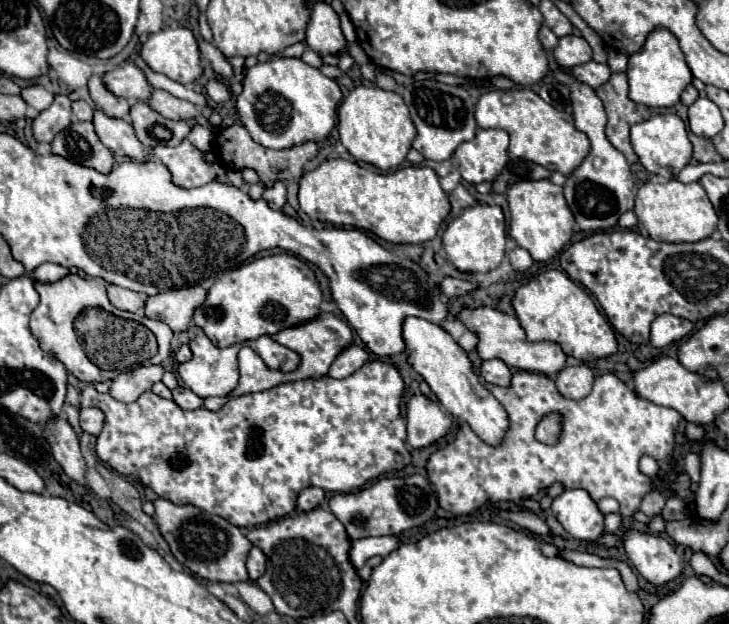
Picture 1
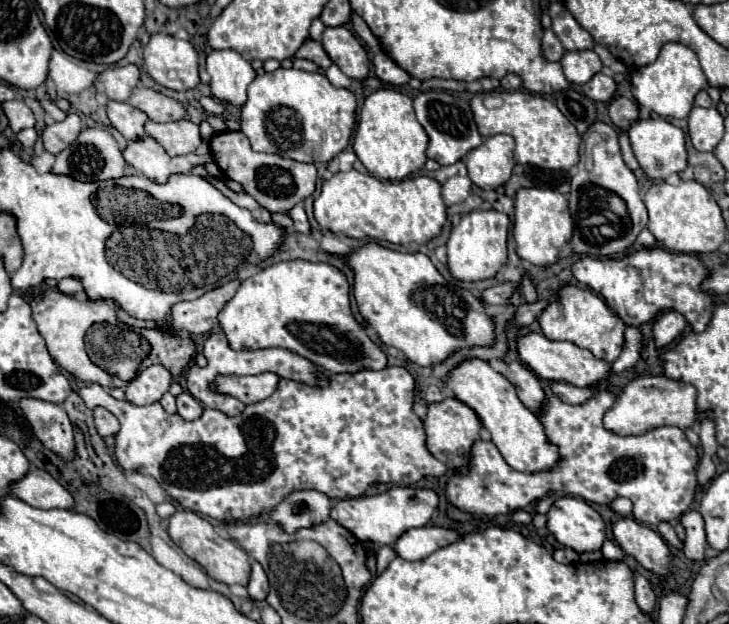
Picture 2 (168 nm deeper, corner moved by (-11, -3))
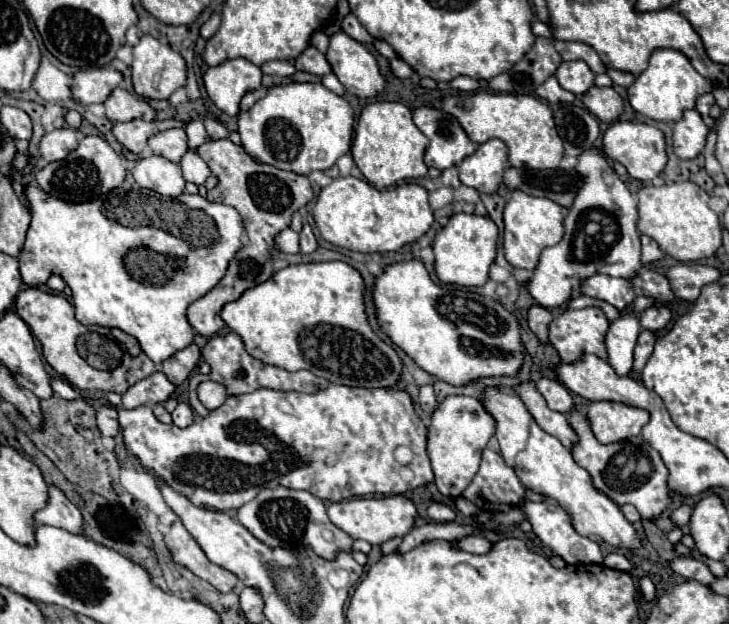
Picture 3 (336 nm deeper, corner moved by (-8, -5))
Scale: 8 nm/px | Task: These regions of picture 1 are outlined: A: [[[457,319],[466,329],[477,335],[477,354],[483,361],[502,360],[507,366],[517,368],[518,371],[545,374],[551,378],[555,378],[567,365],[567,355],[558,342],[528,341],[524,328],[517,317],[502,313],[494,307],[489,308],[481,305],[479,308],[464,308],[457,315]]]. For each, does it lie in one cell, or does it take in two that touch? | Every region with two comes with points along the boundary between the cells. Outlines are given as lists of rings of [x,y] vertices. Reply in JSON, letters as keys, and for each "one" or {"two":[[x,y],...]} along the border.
{"A":"one"}

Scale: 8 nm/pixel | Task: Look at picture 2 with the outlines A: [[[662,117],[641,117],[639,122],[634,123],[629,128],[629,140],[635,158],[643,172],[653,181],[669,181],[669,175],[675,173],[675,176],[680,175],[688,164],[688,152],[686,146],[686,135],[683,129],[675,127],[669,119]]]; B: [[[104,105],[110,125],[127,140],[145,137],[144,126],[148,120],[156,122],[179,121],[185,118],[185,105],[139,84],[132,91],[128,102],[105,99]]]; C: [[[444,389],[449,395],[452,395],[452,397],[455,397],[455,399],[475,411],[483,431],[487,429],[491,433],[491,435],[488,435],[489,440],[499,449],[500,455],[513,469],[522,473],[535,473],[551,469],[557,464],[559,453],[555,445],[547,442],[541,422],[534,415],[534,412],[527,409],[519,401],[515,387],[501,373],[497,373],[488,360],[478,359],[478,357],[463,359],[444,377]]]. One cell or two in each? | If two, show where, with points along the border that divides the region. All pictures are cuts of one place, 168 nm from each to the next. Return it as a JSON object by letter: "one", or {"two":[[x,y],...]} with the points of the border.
{"A":"one","B":{"two":[[127,102],[138,108],[148,119]]},"C":"one"}

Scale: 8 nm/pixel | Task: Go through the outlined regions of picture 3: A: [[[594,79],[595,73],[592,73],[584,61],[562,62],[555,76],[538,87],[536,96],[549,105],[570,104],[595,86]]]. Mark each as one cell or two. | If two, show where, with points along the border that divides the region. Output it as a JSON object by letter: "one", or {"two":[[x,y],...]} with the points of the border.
{"A":{"two":[[555,75],[555,79],[563,88],[579,97]]}}

